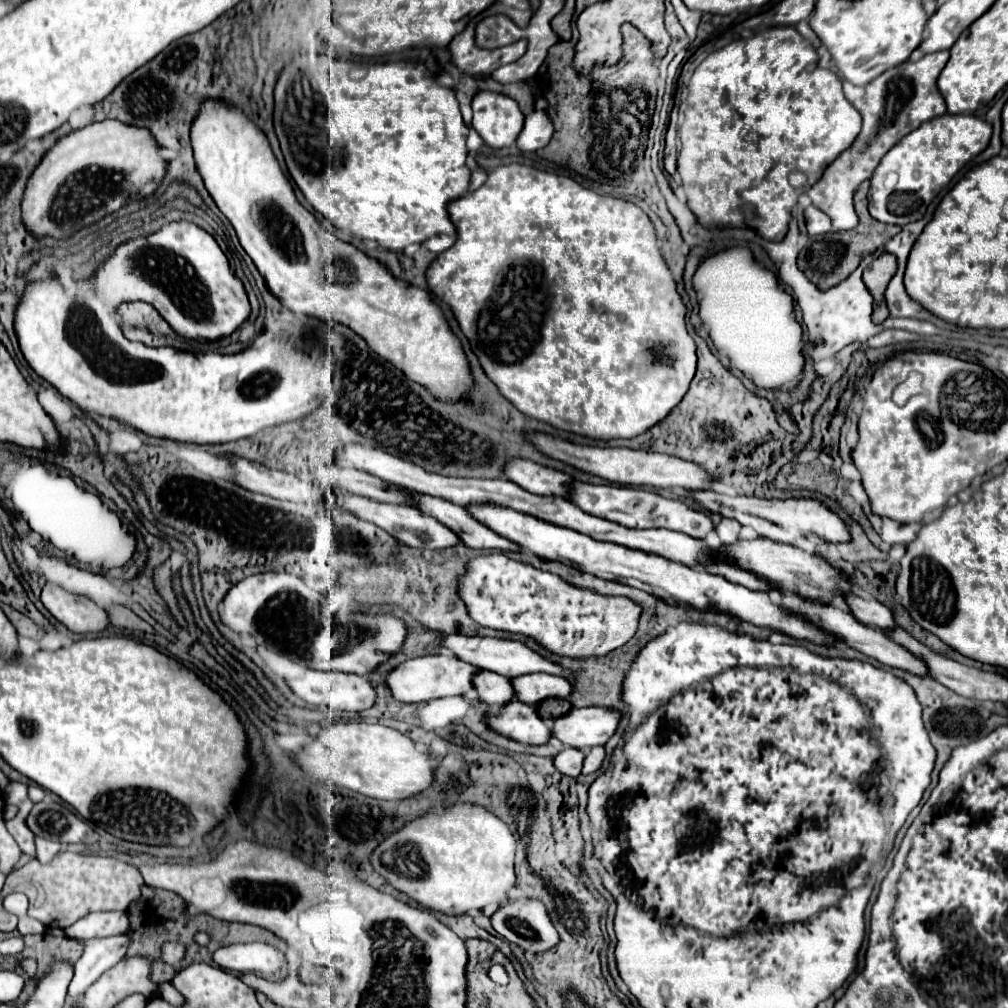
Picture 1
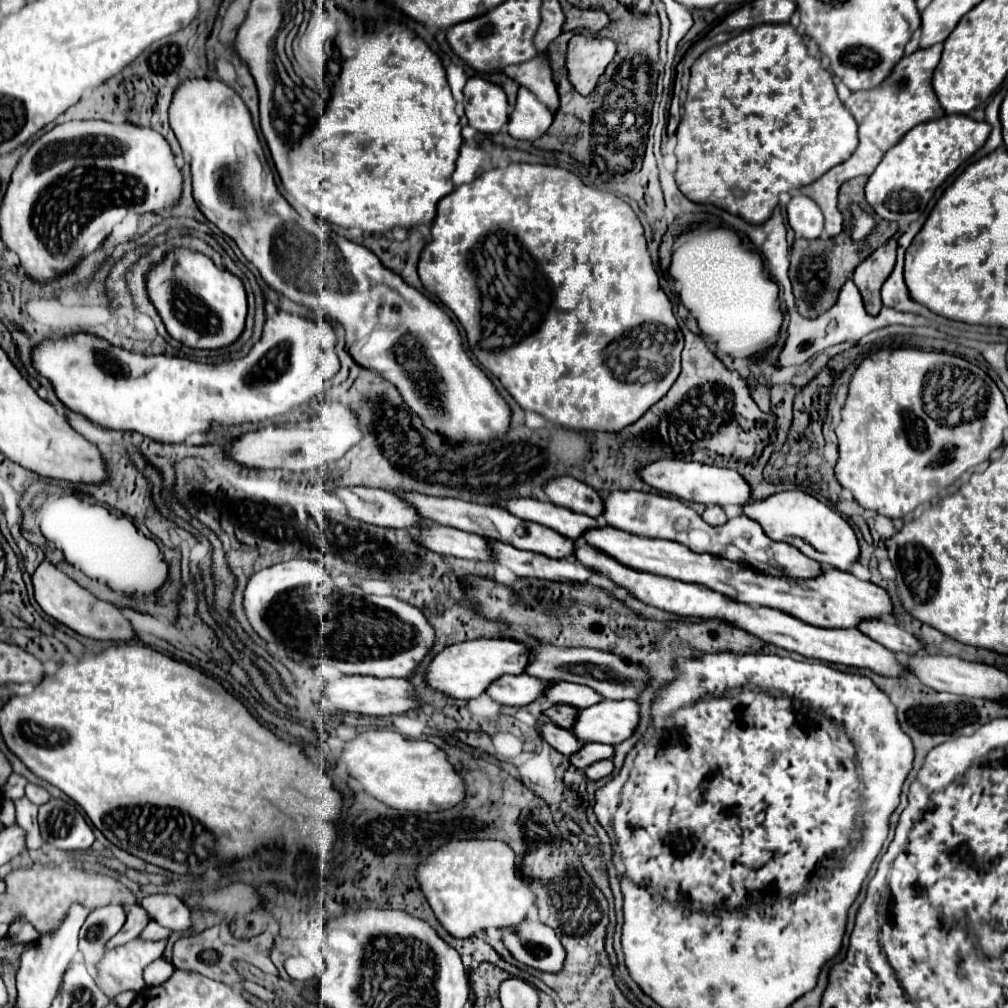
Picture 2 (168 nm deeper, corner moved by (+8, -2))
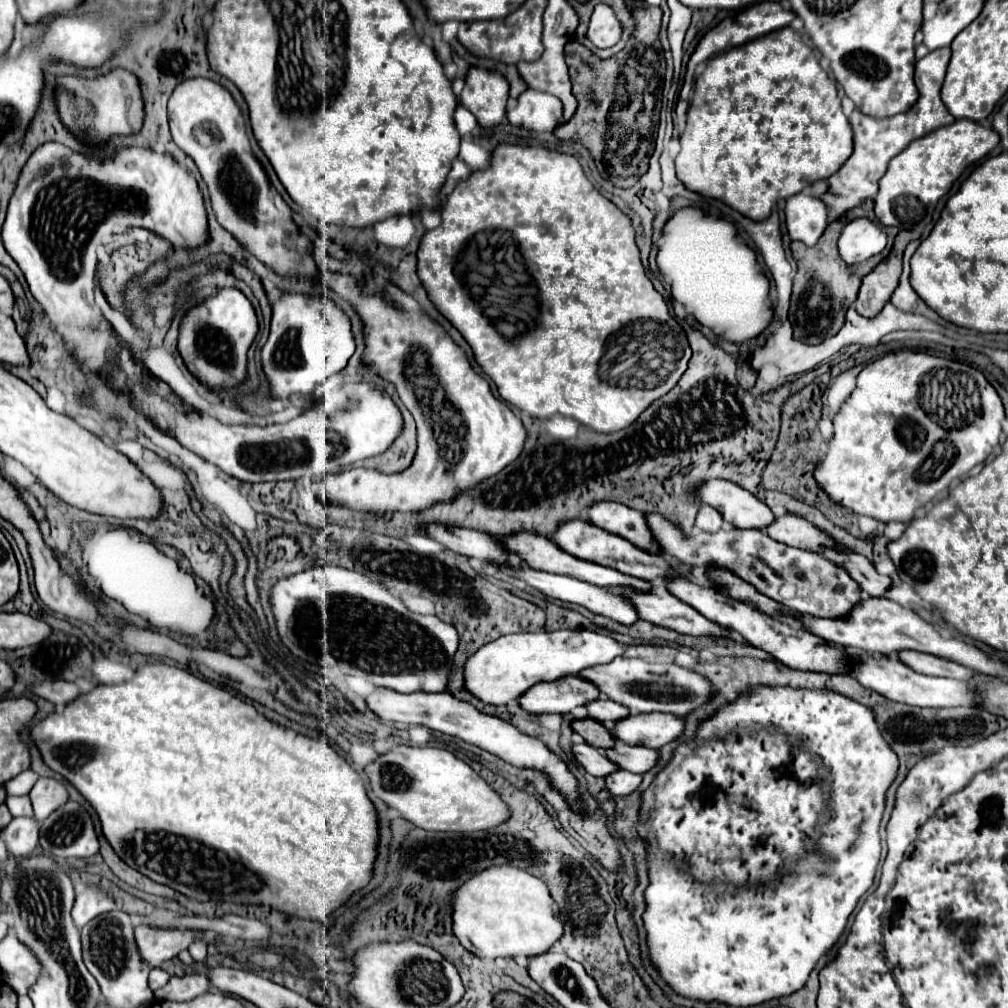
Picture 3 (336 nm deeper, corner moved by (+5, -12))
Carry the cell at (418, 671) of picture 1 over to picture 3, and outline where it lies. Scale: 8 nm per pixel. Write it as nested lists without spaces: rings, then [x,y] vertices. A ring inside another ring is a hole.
[[[539,631],[503,635],[483,645],[465,665],[465,689],[491,705],[505,705],[519,699],[535,683],[555,681],[565,675],[577,675],[587,667],[605,665],[623,655],[623,647],[609,635],[595,631]]]

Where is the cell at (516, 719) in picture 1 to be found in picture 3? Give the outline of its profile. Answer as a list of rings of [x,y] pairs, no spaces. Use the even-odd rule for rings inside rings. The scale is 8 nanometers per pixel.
[[[589,743],[573,745],[573,753],[575,753],[577,761],[585,767],[585,771],[595,777],[607,777],[607,775],[619,771],[617,763],[613,763],[603,751],[599,751],[597,747],[593,747]]]

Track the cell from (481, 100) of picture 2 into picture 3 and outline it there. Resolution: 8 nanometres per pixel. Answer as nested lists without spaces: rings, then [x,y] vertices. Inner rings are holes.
[[[471,67],[465,75],[465,87],[459,95],[459,101],[477,117],[481,127],[493,127],[505,117],[507,95],[509,83],[501,73]]]

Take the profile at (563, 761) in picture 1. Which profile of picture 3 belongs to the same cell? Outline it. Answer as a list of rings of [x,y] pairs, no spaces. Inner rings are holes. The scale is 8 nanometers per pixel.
[[[617,741],[615,749],[609,749],[605,753],[609,753],[609,757],[613,757],[621,769],[627,769],[631,773],[647,773],[659,763],[659,751],[643,745],[627,745]]]

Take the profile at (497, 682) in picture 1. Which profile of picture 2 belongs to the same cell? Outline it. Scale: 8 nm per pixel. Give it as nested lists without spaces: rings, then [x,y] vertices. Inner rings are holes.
[[[524,673],[524,675],[502,675],[502,679],[496,679],[486,689],[486,695],[500,705],[524,707],[540,699],[542,691],[546,691],[546,681]]]

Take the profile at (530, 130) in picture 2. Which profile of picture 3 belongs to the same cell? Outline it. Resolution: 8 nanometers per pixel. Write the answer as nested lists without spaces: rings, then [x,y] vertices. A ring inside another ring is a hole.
[[[527,89],[517,97],[517,105],[507,111],[507,119],[515,127],[553,131],[561,119],[561,101],[551,93]]]

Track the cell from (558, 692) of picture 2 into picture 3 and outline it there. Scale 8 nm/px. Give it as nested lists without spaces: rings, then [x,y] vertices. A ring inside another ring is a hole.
[[[599,697],[597,701],[591,701],[587,705],[587,709],[589,709],[593,719],[597,719],[601,723],[609,723],[609,725],[615,725],[617,721],[629,717],[629,713],[631,713],[625,705],[617,705],[615,701],[605,699],[605,697]]]

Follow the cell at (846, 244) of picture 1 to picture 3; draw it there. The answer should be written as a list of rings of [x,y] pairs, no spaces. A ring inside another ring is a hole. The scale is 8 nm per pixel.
[[[865,201],[863,205],[851,209],[841,219],[829,223],[823,237],[815,247],[801,245],[799,241],[791,241],[791,253],[797,261],[797,275],[793,279],[793,295],[791,295],[791,309],[789,309],[789,321],[793,327],[793,337],[807,345],[823,343],[825,339],[839,333],[839,329],[845,323],[845,313],[853,305],[859,293],[859,285],[863,279],[863,273],[859,273],[855,267],[849,267],[843,263],[837,251],[837,239],[841,235],[841,229],[845,227],[845,217],[867,217],[875,221],[873,203]]]

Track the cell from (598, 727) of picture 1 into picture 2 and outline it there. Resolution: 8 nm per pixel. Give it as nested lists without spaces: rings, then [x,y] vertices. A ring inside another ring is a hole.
[[[604,699],[592,707],[580,709],[570,733],[574,733],[574,737],[580,739],[582,743],[616,745],[616,743],[622,743],[624,739],[628,739],[636,725],[638,725],[638,705],[634,701],[606,701]]]

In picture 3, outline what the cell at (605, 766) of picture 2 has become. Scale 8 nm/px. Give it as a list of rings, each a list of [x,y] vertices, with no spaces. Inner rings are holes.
[[[623,771],[621,773],[613,773],[613,777],[605,777],[605,783],[607,783],[607,789],[619,797],[619,795],[631,795],[639,785],[641,785],[643,777],[641,775],[635,775],[631,771]]]

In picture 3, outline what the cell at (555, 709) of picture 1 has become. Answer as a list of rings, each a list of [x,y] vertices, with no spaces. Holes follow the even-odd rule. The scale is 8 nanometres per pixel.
[[[577,719],[577,721],[573,721],[573,729],[593,747],[611,749],[615,745],[613,733],[595,719]]]

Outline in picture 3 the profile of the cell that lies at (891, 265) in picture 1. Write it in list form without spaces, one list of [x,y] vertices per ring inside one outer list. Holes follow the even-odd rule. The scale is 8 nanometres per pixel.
[[[899,231],[895,237],[895,245],[887,259],[883,259],[869,275],[863,277],[859,297],[855,301],[855,309],[863,317],[875,317],[883,305],[891,299],[899,275],[901,275],[901,257],[909,241],[919,239],[919,231]]]

